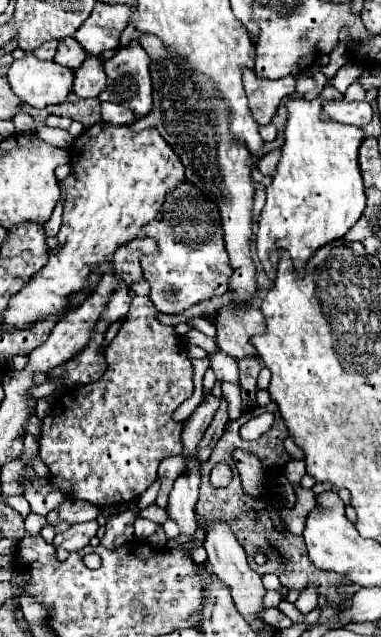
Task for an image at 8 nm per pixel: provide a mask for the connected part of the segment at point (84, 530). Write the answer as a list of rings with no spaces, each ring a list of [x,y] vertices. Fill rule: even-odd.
[[[96,520],[82,522],[82,524],[74,524],[74,526],[70,526],[64,534],[56,534],[54,546],[56,546],[56,548],[64,548],[64,550],[68,550],[68,552],[80,550],[80,548],[88,546],[90,538],[96,536],[96,530],[98,530],[98,522],[96,522]]]

